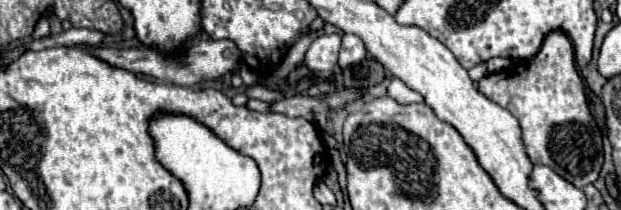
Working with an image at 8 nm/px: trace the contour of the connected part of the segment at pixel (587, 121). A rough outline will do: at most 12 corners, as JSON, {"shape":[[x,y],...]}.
{"shape":[[572,43],[478,91],[520,121],[526,153],[580,189],[598,179],[602,133]]}

